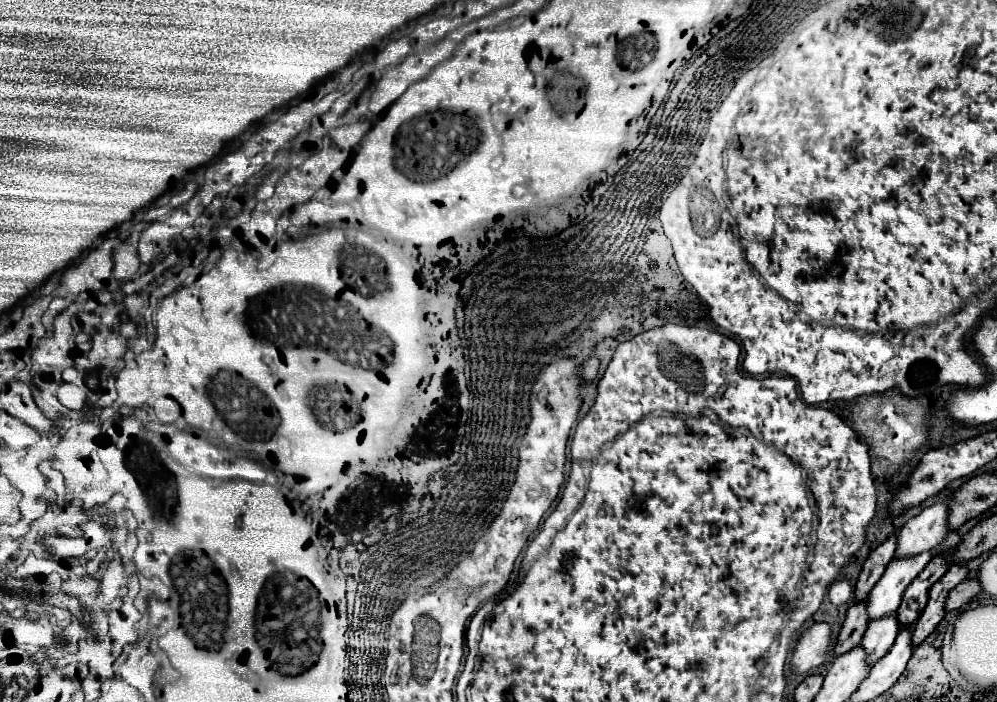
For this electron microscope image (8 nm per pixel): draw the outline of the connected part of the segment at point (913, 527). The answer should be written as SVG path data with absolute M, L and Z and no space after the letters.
M945 499L923 509L917 517L909 519L897 533L897 549L893 559L909 559L931 551L947 537Z

